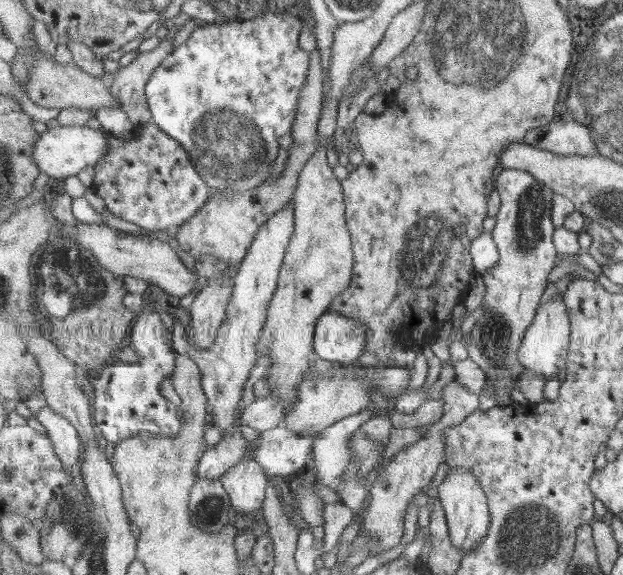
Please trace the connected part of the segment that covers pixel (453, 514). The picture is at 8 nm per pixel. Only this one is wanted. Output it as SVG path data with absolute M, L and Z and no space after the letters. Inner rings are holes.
M467 468L451 469L438 486L438 494L450 529L451 540L461 552L473 552L479 542L487 536L492 522L490 511L490 498L483 490L477 477Z

